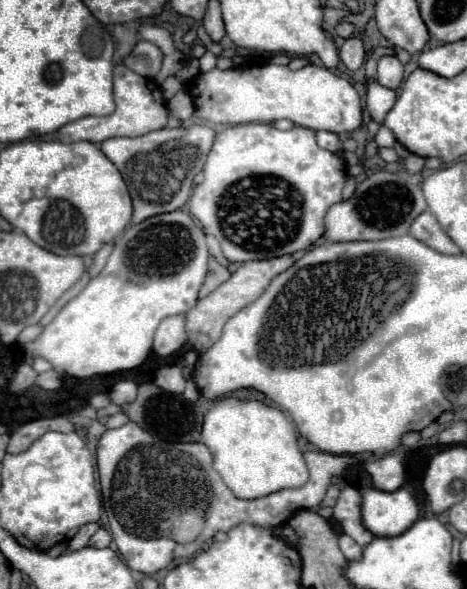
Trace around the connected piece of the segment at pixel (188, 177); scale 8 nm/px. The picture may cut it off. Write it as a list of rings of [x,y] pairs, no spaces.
[[[196,124],[192,128],[162,128],[138,138],[108,138],[100,144],[100,150],[128,184],[134,202],[134,224],[162,212],[174,212],[186,204],[194,186],[194,176],[202,170],[214,136],[216,132],[212,128]]]

